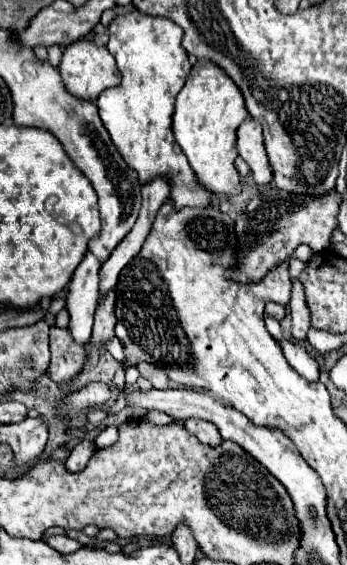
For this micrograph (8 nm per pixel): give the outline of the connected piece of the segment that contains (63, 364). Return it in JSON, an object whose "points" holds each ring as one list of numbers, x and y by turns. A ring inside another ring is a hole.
{"points":[[52,327,50,331,50,353,52,359,50,359,48,373,56,383,74,377,88,359,84,347,72,341,68,329,60,329,60,327]]}

